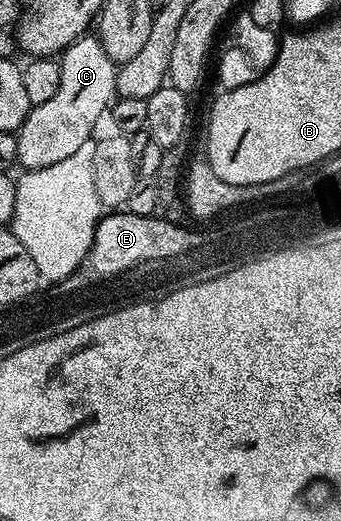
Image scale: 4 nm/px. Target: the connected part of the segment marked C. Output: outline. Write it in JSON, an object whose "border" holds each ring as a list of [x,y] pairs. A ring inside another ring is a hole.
{"border":[[[84,35],[63,50],[61,87],[46,103],[31,106],[23,125],[17,131],[17,162],[24,170],[53,167],[61,159],[69,159],[81,143],[92,140],[95,124],[108,112],[115,92],[116,62],[105,55],[98,36]]]}

